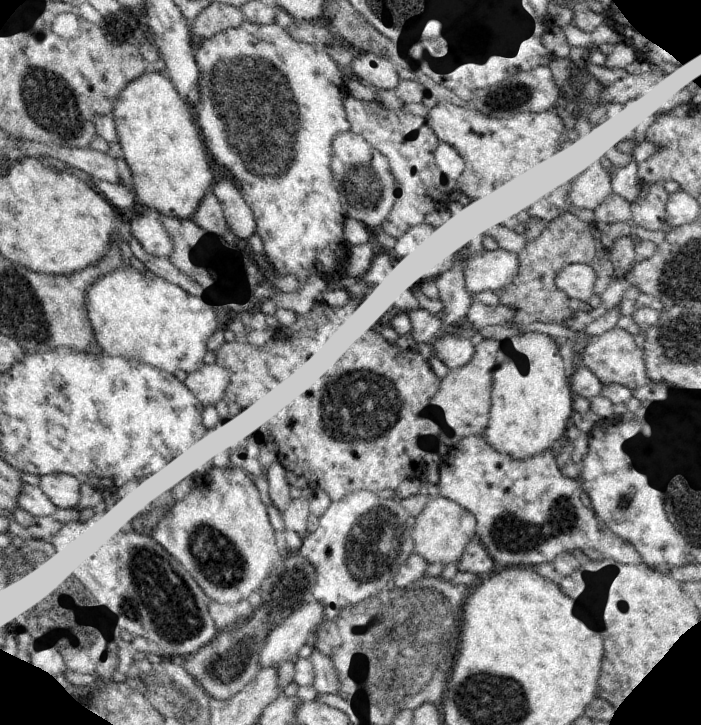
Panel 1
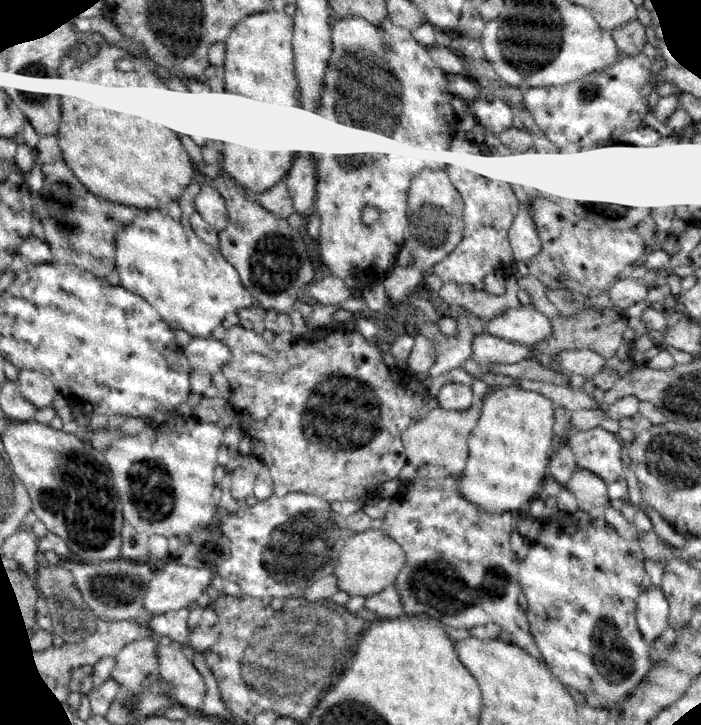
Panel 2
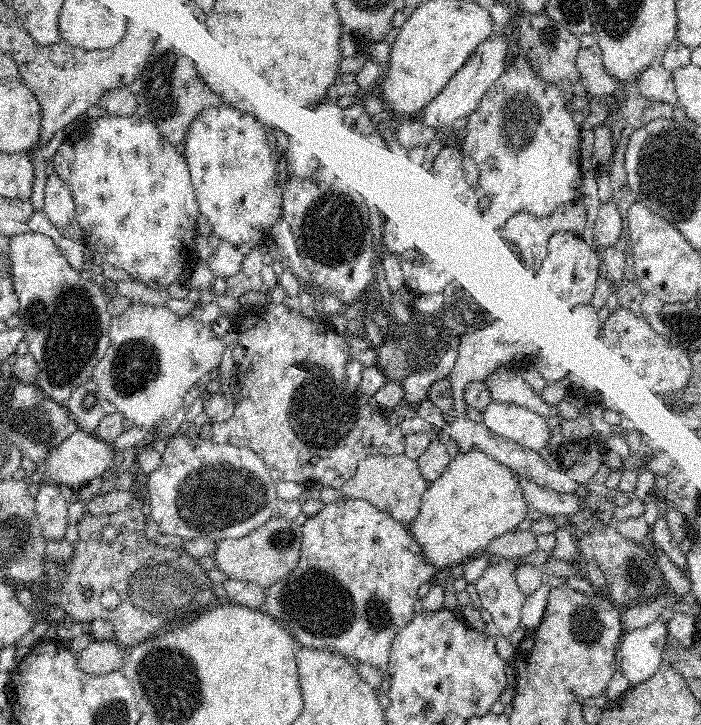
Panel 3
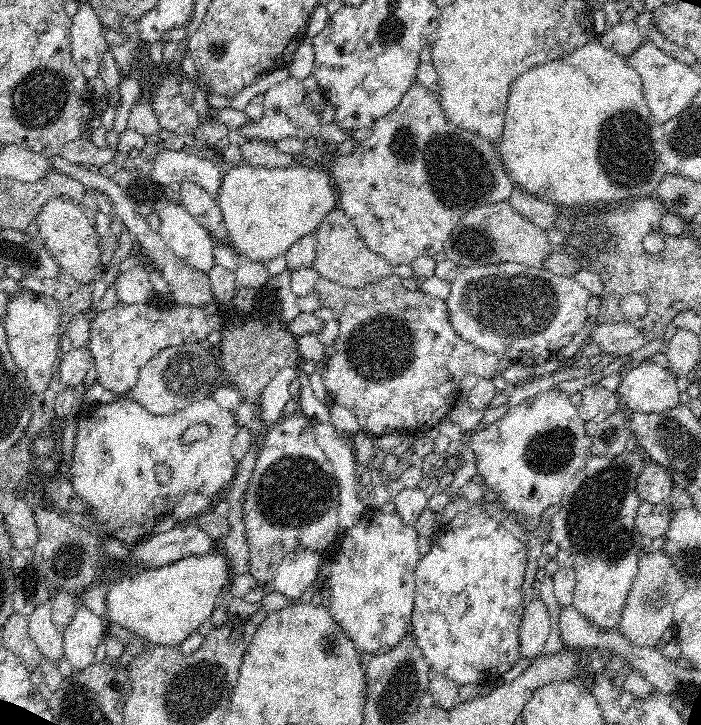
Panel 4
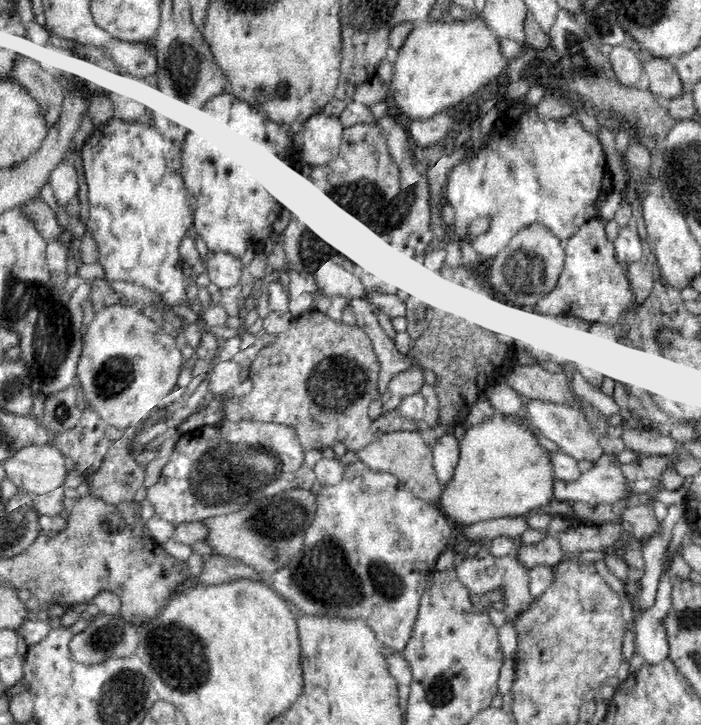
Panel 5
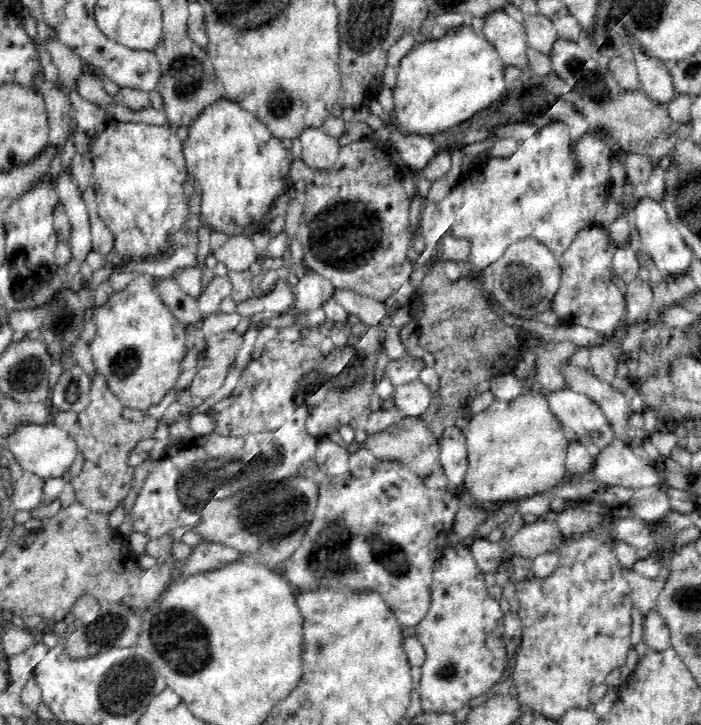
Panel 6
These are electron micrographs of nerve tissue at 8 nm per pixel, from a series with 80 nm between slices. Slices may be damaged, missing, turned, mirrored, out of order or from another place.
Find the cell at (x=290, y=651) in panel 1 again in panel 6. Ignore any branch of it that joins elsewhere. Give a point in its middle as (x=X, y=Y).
(x=48, y=451)

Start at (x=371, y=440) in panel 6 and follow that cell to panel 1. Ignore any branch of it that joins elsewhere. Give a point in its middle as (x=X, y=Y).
(x=462, y=405)

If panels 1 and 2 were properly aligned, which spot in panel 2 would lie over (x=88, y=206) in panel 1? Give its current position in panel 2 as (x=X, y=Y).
(x=164, y=157)

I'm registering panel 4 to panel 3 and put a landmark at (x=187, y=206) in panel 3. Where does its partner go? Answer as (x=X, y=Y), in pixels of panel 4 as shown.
(x=429, y=564)

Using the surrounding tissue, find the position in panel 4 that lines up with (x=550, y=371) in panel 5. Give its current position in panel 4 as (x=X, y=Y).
(x=173, y=288)

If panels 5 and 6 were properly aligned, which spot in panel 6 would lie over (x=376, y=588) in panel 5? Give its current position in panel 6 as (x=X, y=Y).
(x=382, y=571)

